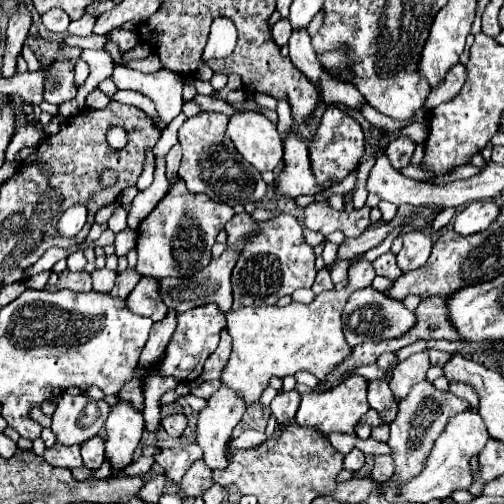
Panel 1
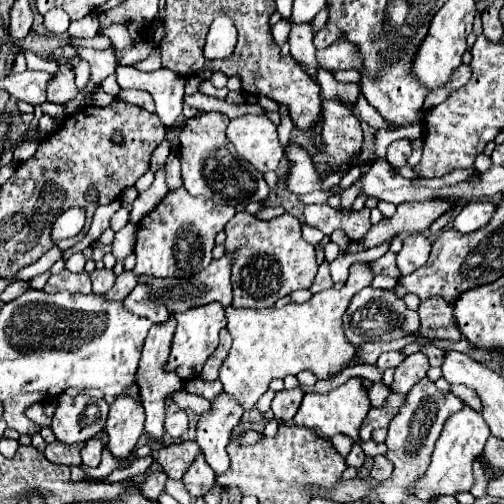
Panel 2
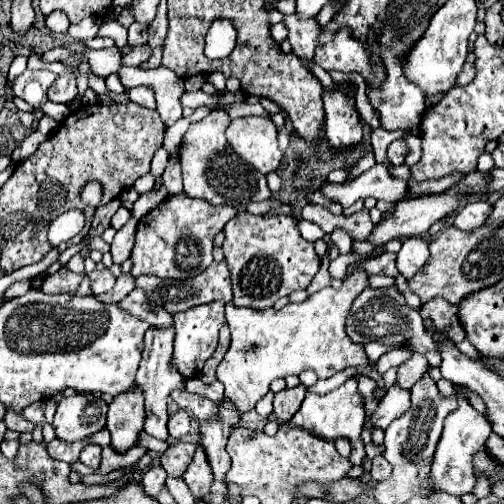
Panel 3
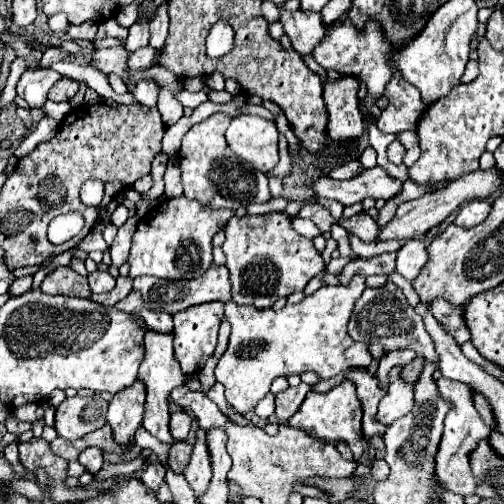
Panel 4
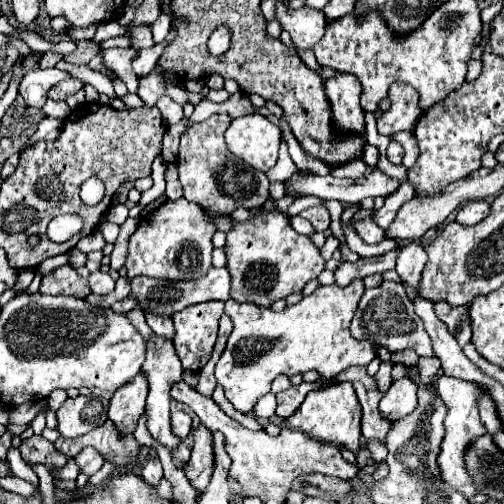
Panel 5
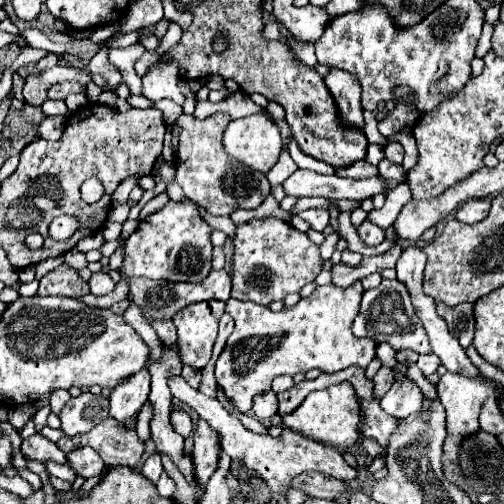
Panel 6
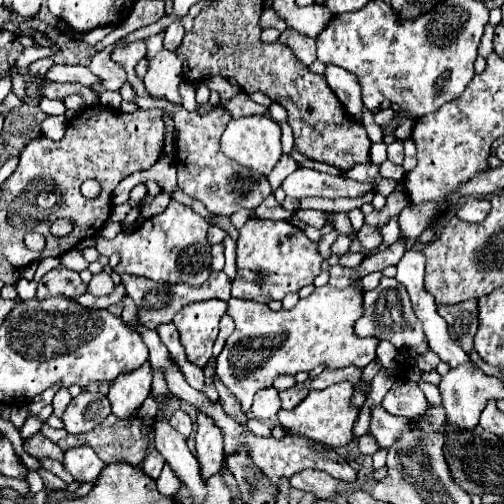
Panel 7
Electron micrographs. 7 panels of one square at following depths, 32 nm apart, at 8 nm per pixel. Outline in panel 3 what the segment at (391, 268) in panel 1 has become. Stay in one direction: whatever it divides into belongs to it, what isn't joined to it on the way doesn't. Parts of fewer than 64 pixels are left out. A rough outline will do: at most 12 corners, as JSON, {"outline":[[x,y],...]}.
{"outline":[[390,252],[350,264],[346,276],[356,268],[368,274],[396,276],[396,254]]}

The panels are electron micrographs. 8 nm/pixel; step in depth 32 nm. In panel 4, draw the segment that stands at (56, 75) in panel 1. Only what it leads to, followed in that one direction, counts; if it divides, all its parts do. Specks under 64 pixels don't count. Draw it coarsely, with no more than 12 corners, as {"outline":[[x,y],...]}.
{"outline":[[72,78],[56,82],[48,98],[64,102],[80,88],[80,82]]}

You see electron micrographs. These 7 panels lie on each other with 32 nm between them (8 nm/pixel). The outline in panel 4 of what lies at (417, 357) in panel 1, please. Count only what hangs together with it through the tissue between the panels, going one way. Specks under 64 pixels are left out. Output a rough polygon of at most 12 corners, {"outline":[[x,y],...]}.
{"outline":[[418,356],[406,364],[402,378],[406,382],[416,382],[422,372],[424,358]]}

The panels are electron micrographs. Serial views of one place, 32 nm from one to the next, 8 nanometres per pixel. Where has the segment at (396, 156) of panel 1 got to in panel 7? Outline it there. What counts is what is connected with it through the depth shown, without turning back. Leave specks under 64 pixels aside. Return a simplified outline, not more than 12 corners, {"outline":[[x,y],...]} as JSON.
{"outline":[[400,142],[388,144],[388,160],[402,164],[404,146]]}

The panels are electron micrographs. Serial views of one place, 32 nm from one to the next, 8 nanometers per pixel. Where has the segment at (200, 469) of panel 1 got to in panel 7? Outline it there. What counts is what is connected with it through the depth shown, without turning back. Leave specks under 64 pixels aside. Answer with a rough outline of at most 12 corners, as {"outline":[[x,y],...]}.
{"outline":[[198,412],[196,458],[204,478],[226,464],[224,432]]}

